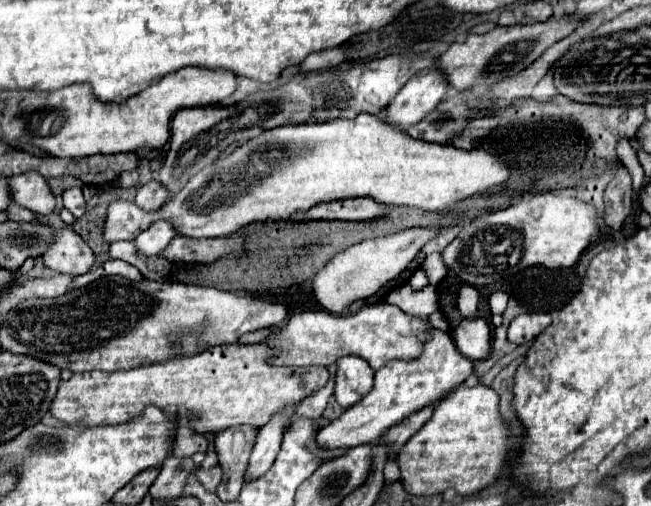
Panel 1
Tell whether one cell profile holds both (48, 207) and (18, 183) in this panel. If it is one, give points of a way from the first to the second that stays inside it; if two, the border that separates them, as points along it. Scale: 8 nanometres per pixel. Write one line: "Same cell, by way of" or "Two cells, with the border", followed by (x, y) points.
Same cell, by way of (28, 202)

